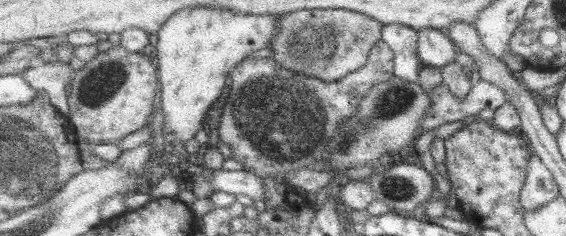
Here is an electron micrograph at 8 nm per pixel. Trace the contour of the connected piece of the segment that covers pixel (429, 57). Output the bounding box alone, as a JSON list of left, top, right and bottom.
[419,27,460,67]

